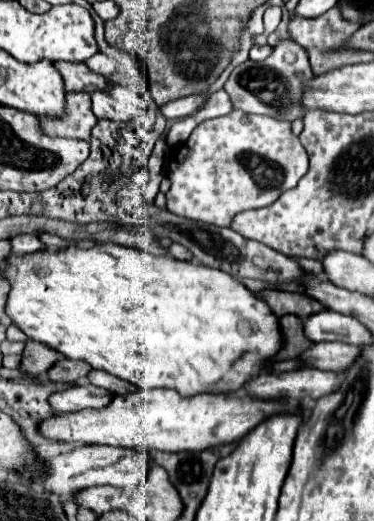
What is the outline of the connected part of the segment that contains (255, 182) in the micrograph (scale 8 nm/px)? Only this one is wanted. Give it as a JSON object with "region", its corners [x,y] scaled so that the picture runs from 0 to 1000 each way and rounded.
{"region":[[[620,213],[599,225],[556,228],[535,236],[497,274],[476,282],[449,313],[444,340],[455,344],[455,367],[444,370],[444,401],[519,424],[545,424],[583,436],[615,436],[620,420],[642,405],[695,401],[727,393],[759,367],[781,363],[824,328],[824,298],[802,267],[781,255],[775,232],[743,232],[717,221],[668,221]]]}

